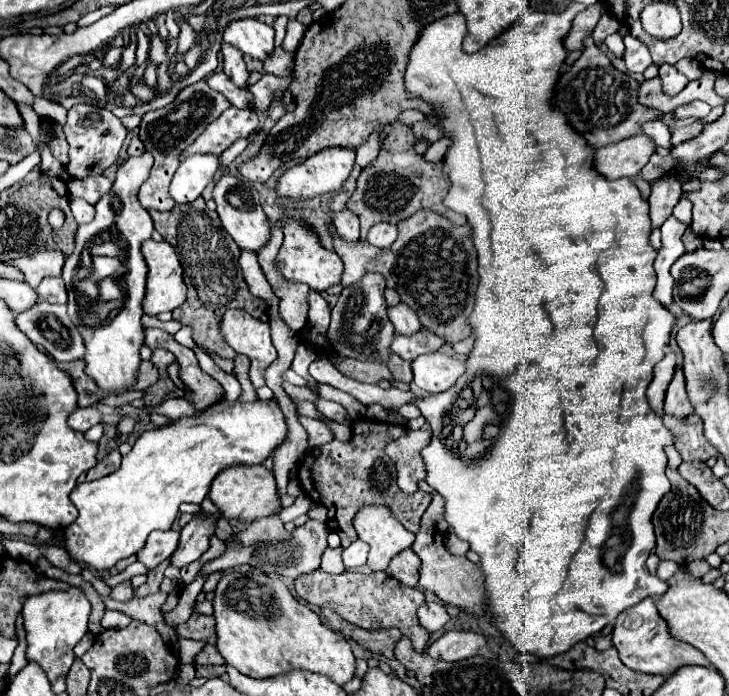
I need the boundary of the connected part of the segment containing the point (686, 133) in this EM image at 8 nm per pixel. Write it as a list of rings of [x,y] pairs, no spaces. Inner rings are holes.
[[[698,119],[698,121],[690,123],[690,125],[684,125],[684,127],[678,127],[678,129],[670,129],[672,131],[672,145],[678,145],[678,143],[682,143],[686,139],[692,139],[692,137],[700,135],[700,131],[704,131],[706,125],[708,123],[704,123],[704,121]]]

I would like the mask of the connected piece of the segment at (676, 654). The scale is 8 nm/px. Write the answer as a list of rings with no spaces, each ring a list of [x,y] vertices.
[[[652,597],[642,599],[638,605],[634,605],[618,615],[616,625],[614,625],[614,633],[612,633],[612,643],[618,649],[622,663],[634,671],[660,673],[666,677],[672,671],[676,671],[676,667],[682,667],[682,665],[708,667],[708,659],[698,649],[694,649],[692,645],[678,641],[670,635],[668,625],[660,617],[660,613],[656,609],[656,601]]]

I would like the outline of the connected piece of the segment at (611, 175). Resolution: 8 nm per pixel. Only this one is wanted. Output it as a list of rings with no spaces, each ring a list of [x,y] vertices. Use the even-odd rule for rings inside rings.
[[[640,133],[636,137],[620,141],[620,143],[596,149],[594,167],[608,179],[634,177],[648,163],[648,159],[654,151],[656,151],[654,139]]]

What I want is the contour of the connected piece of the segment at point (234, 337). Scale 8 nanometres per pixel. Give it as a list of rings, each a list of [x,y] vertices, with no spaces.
[[[228,309],[220,323],[224,341],[240,355],[250,359],[250,381],[255,389],[265,385],[266,367],[276,359],[276,349],[270,341],[270,325],[254,319],[246,311]]]

